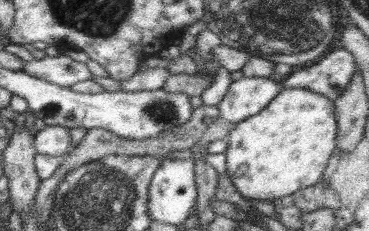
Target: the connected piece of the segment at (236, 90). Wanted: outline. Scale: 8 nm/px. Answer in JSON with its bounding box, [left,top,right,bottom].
[217,77,281,123]

